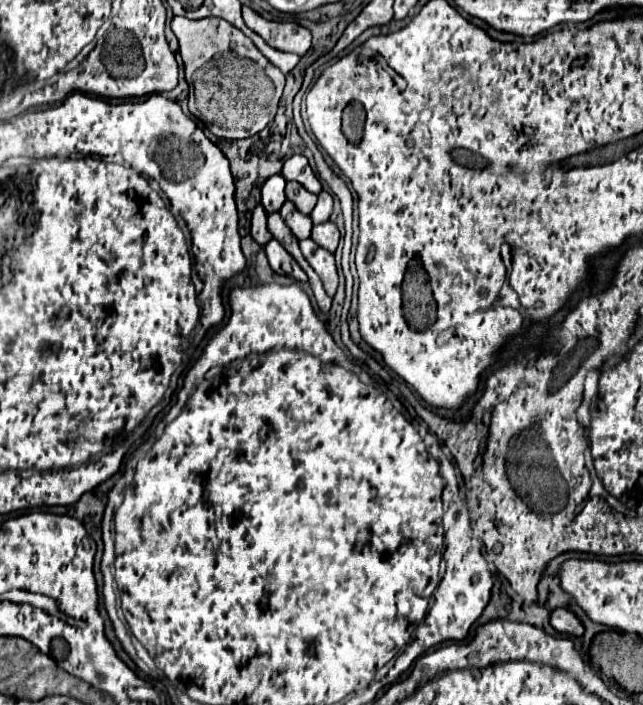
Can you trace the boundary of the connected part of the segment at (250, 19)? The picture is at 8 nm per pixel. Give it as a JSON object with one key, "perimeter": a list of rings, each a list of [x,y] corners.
{"perimeter":[[[242,7],[242,17],[244,17],[246,25],[252,31],[256,31],[272,49],[296,53],[300,57],[310,49],[310,41],[312,41],[310,31],[294,21],[286,21],[286,23],[266,21],[250,7]]]}

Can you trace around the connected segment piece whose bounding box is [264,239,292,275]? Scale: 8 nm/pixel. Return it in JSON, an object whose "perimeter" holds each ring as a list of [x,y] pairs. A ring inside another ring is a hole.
{"perimeter":[[[270,239],[266,245],[264,245],[264,251],[266,251],[266,257],[268,257],[268,263],[270,267],[278,273],[278,275],[284,275],[284,263],[292,263],[292,257],[288,255],[288,251],[284,251],[284,247],[280,247],[280,243],[276,239]]]}

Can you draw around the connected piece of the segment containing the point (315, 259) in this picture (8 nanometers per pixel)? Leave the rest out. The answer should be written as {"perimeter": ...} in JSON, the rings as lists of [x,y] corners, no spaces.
{"perimeter":[[[312,239],[300,241],[300,251],[306,257],[306,261],[314,267],[314,271],[320,275],[326,293],[330,297],[334,297],[336,287],[338,287],[338,271],[336,271],[334,255],[330,251],[324,251],[322,247],[316,247],[316,243],[312,243]]]}

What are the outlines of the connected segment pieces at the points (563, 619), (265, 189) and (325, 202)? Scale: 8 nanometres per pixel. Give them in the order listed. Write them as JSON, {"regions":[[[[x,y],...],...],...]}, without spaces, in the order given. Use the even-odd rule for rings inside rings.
{"regions":[[[[554,609],[550,615],[550,623],[558,633],[568,633],[576,637],[582,637],[584,633],[582,621],[570,609]]],[[[272,175],[262,185],[262,205],[264,205],[266,213],[280,211],[282,203],[286,201],[286,197],[284,197],[284,185],[286,185],[286,181],[284,181],[282,175]]],[[[320,191],[318,193],[318,203],[312,209],[310,219],[312,219],[312,223],[324,223],[324,221],[328,221],[330,213],[332,213],[332,195],[328,191]]]]}

